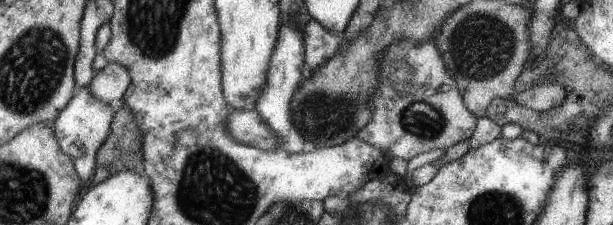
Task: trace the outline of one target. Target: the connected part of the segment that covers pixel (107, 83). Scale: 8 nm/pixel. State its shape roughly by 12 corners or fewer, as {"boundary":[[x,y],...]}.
{"boundary":[[108,62],[88,90],[106,104],[121,103],[131,84],[127,66]]}

